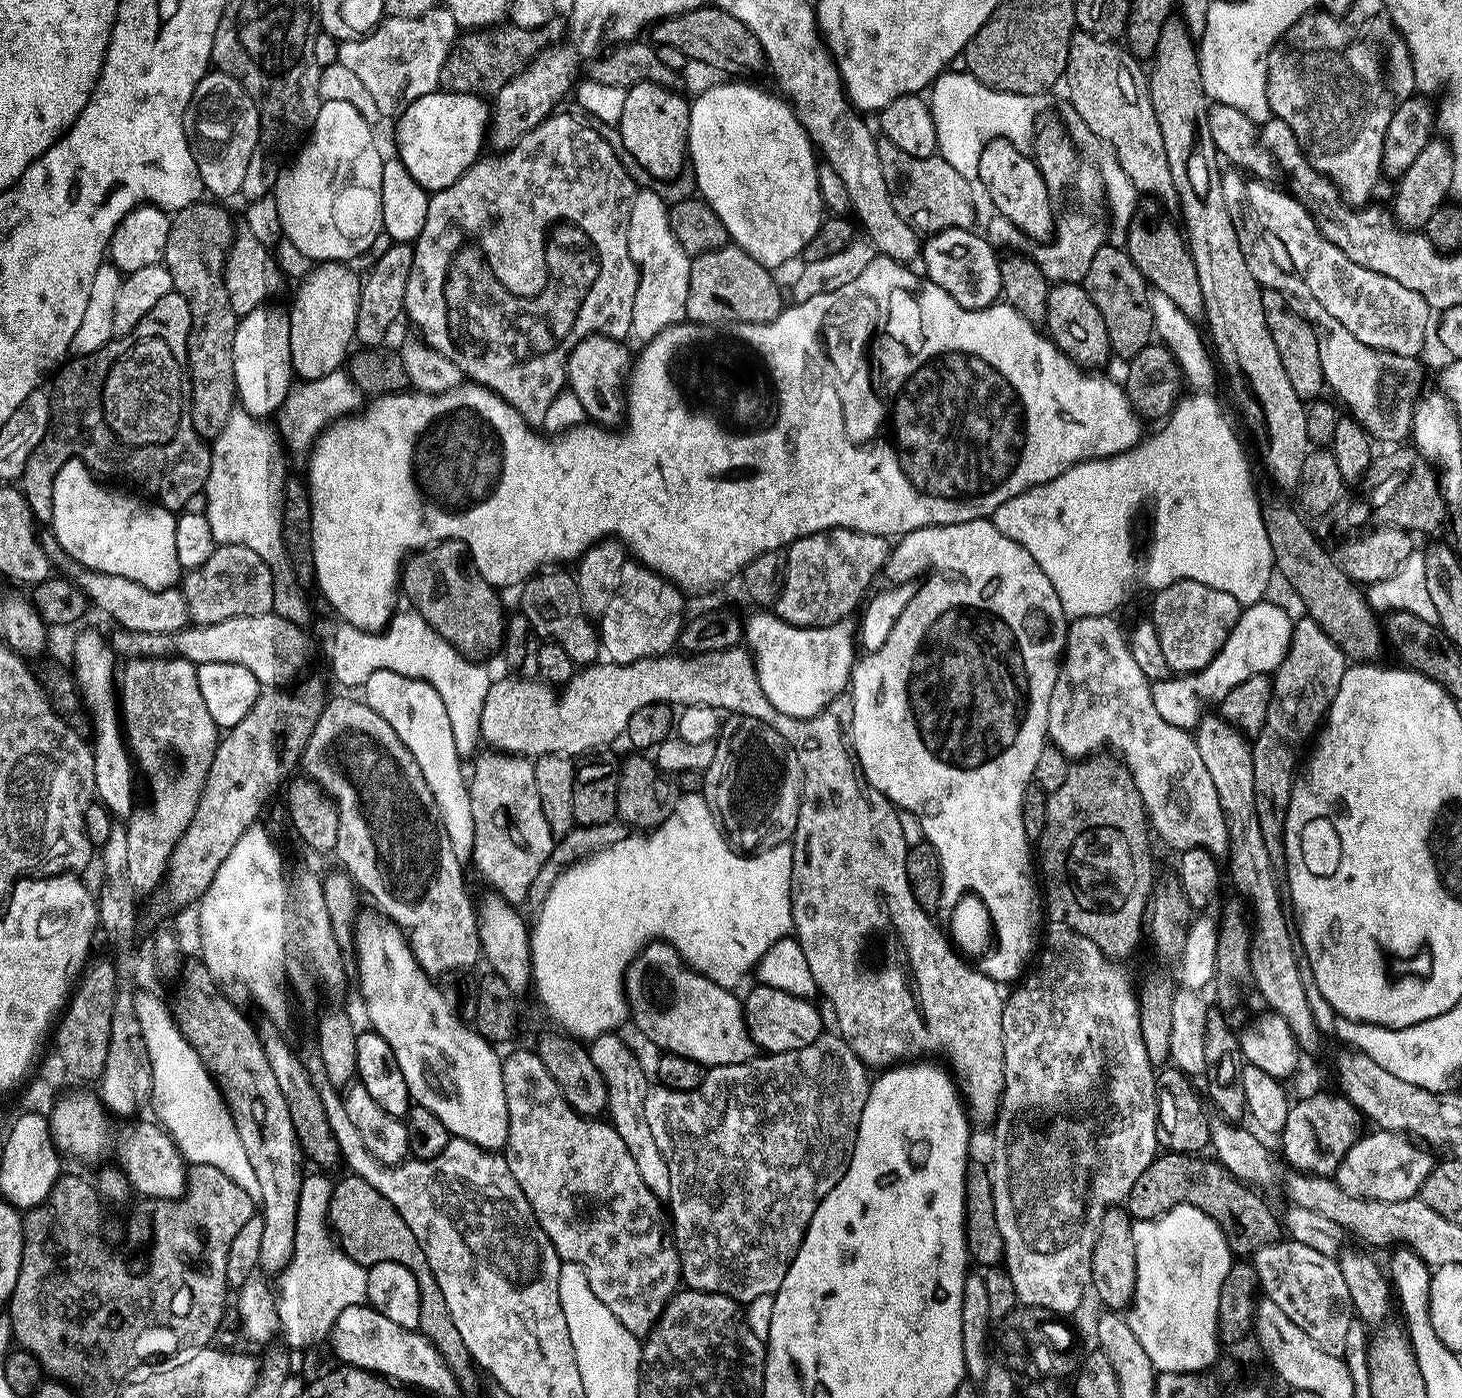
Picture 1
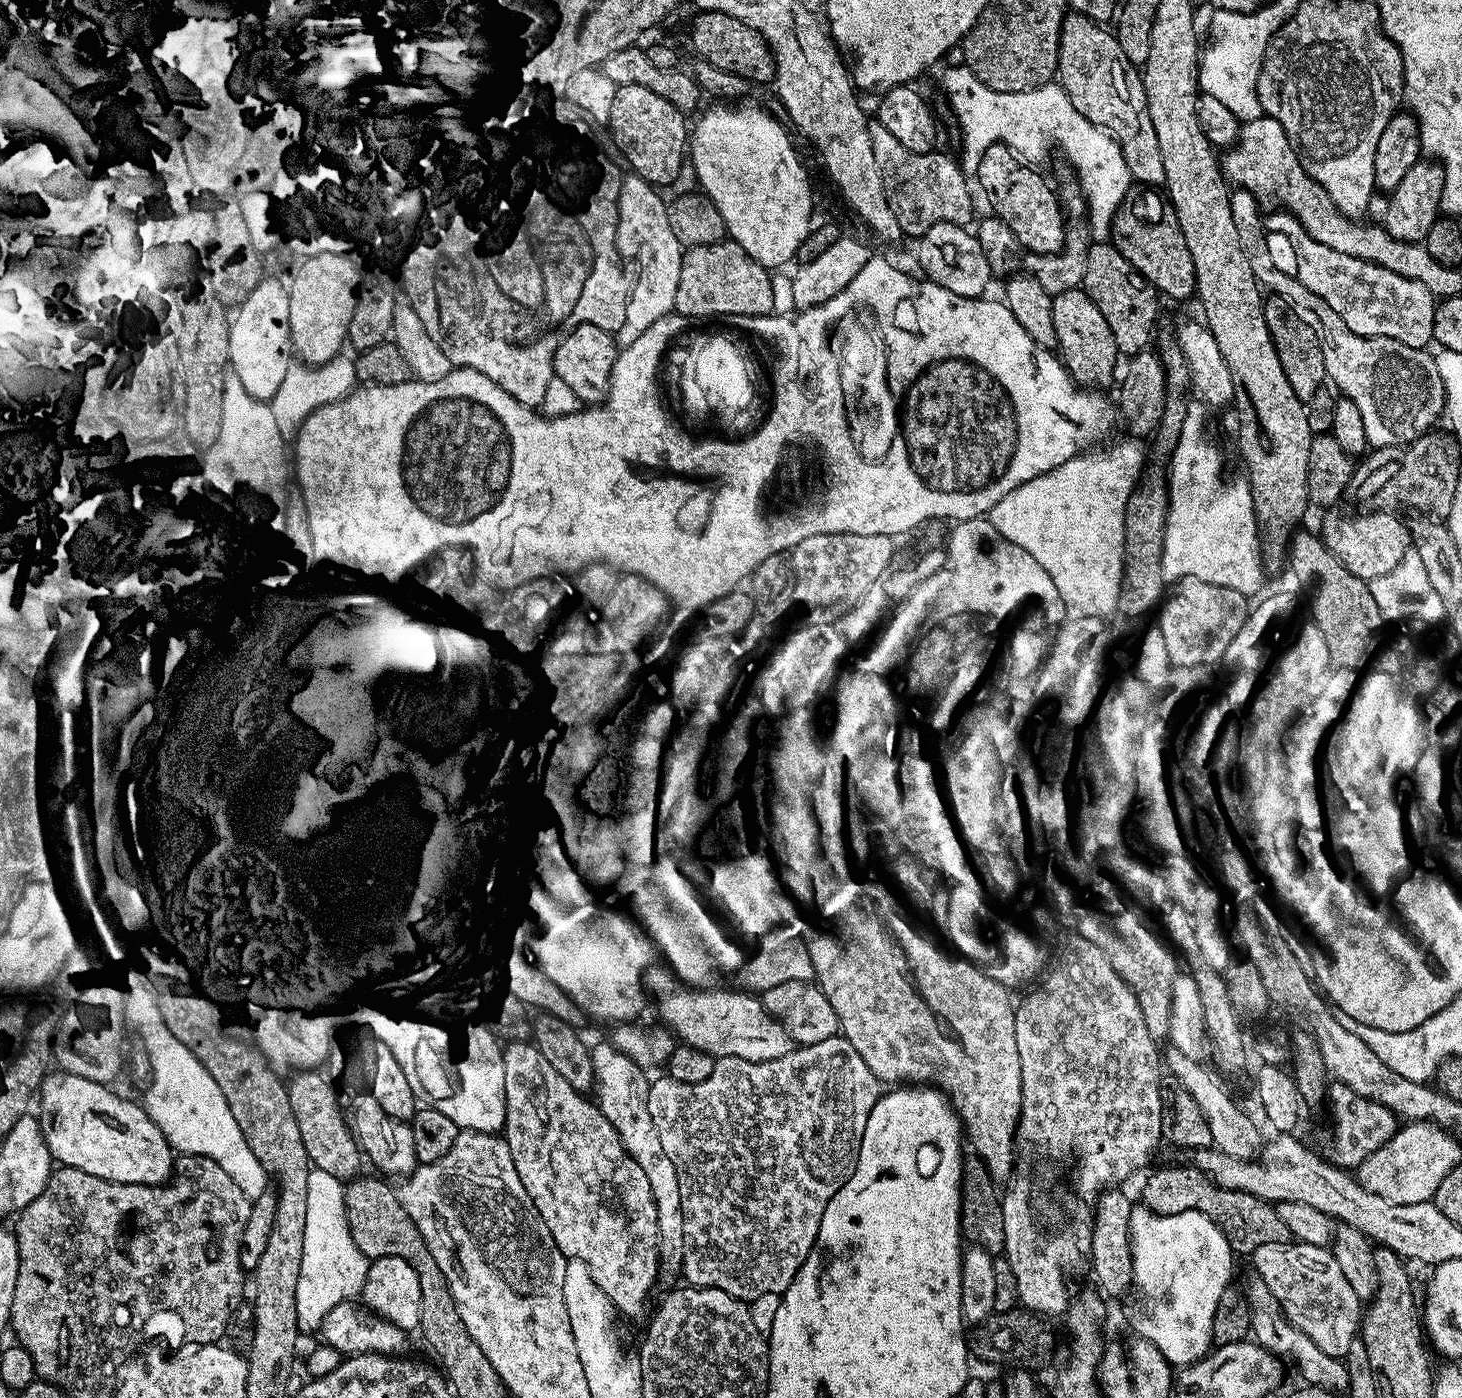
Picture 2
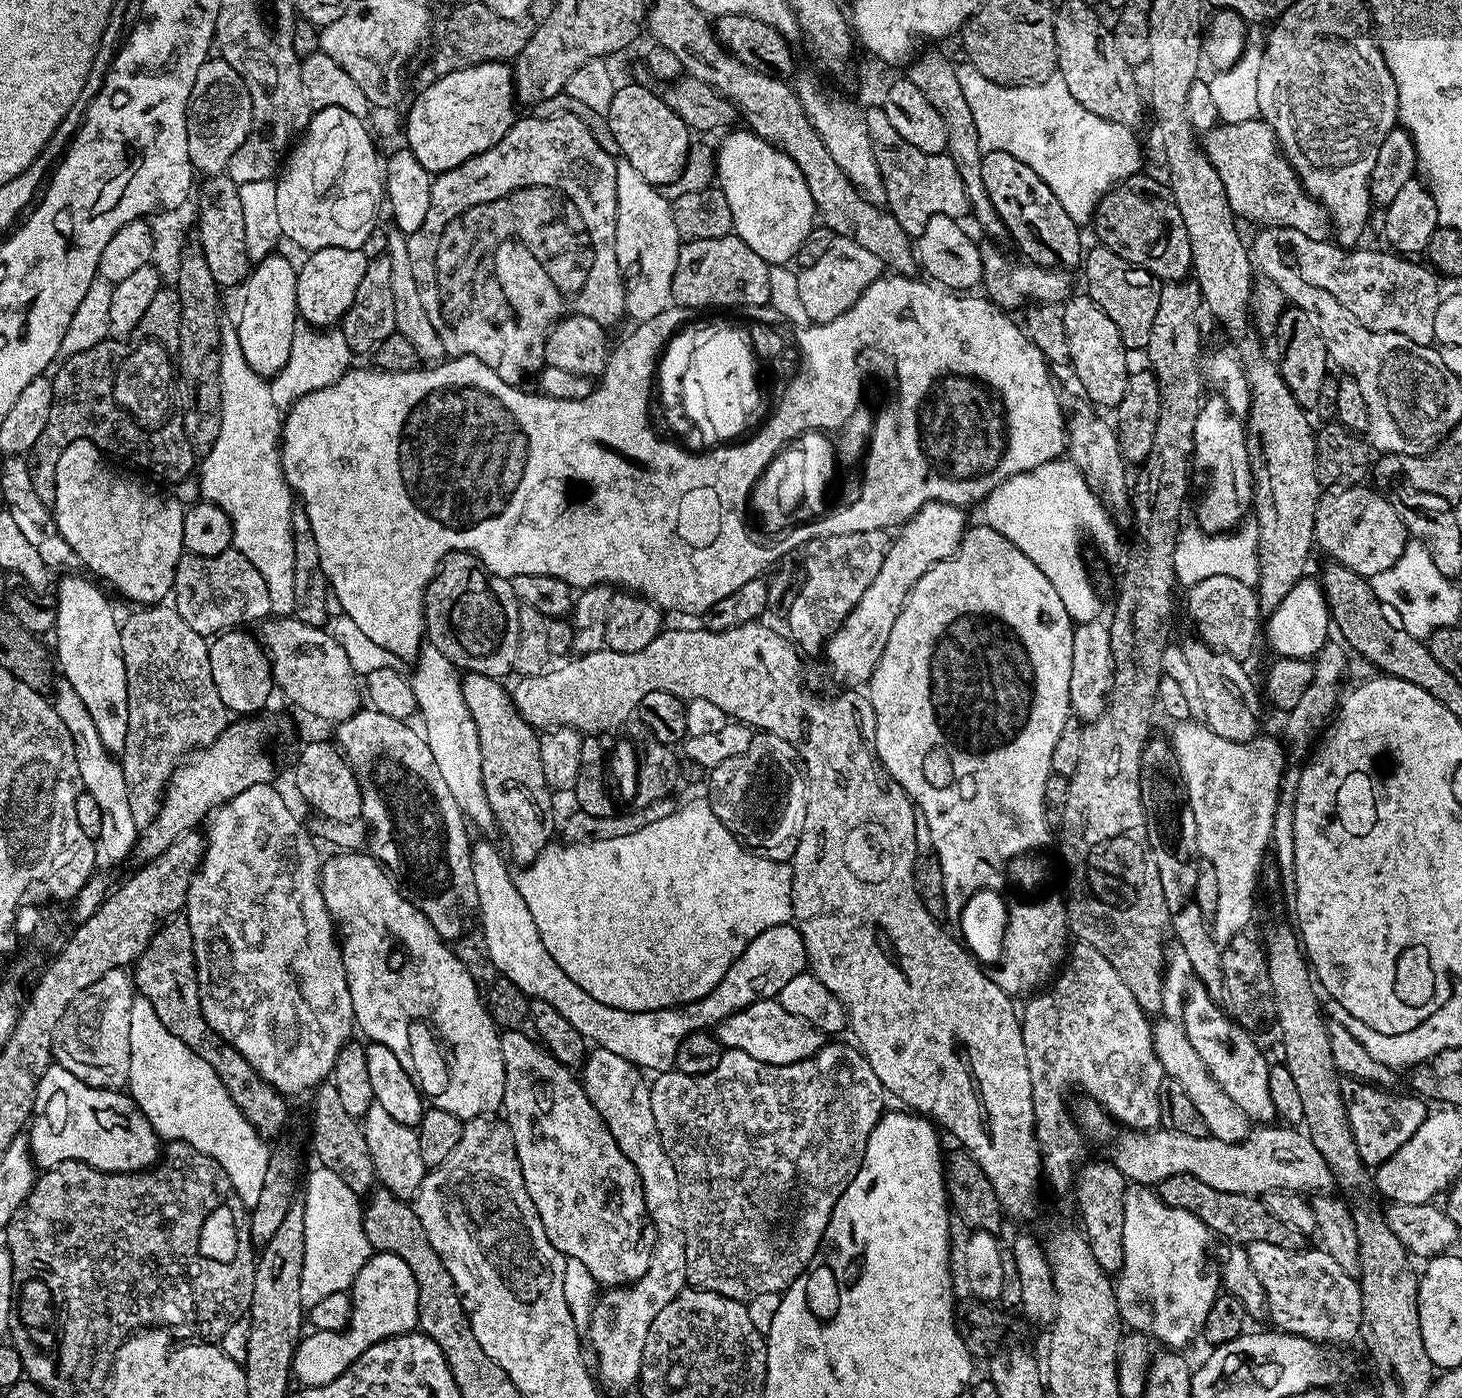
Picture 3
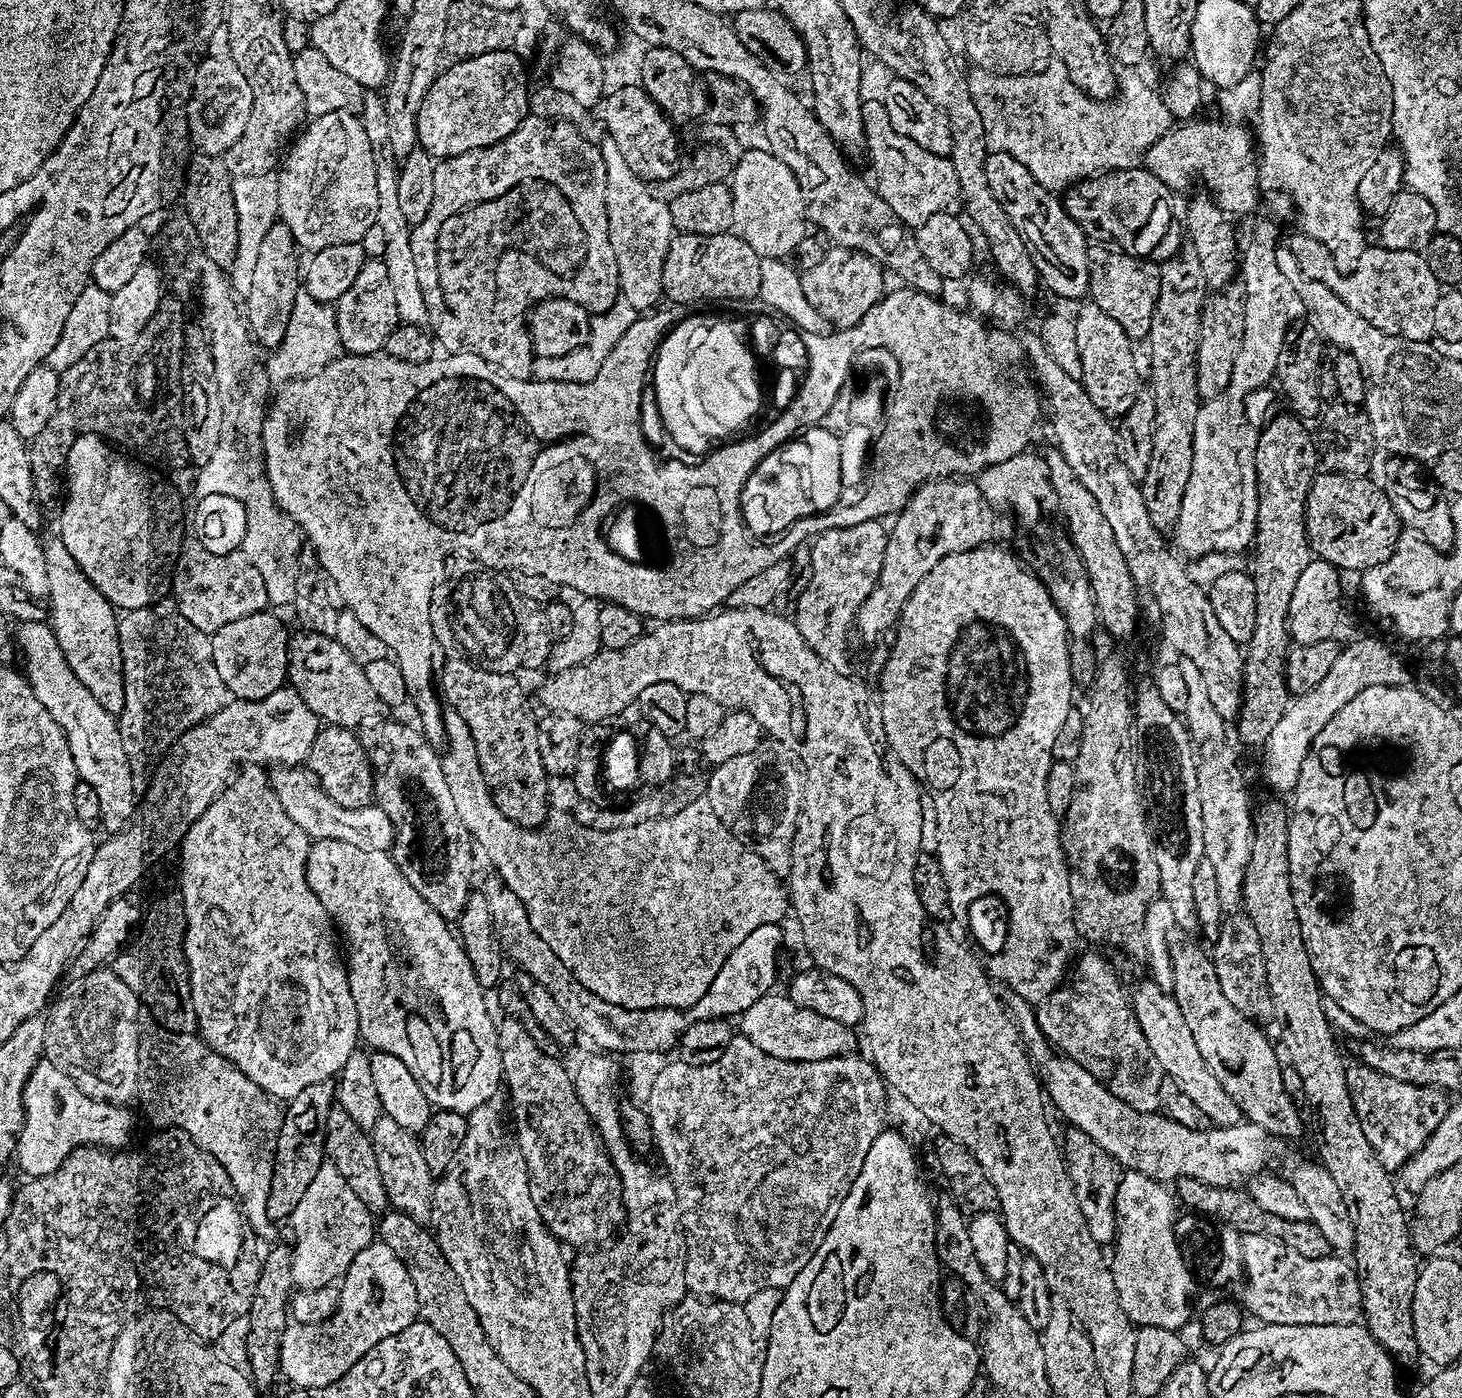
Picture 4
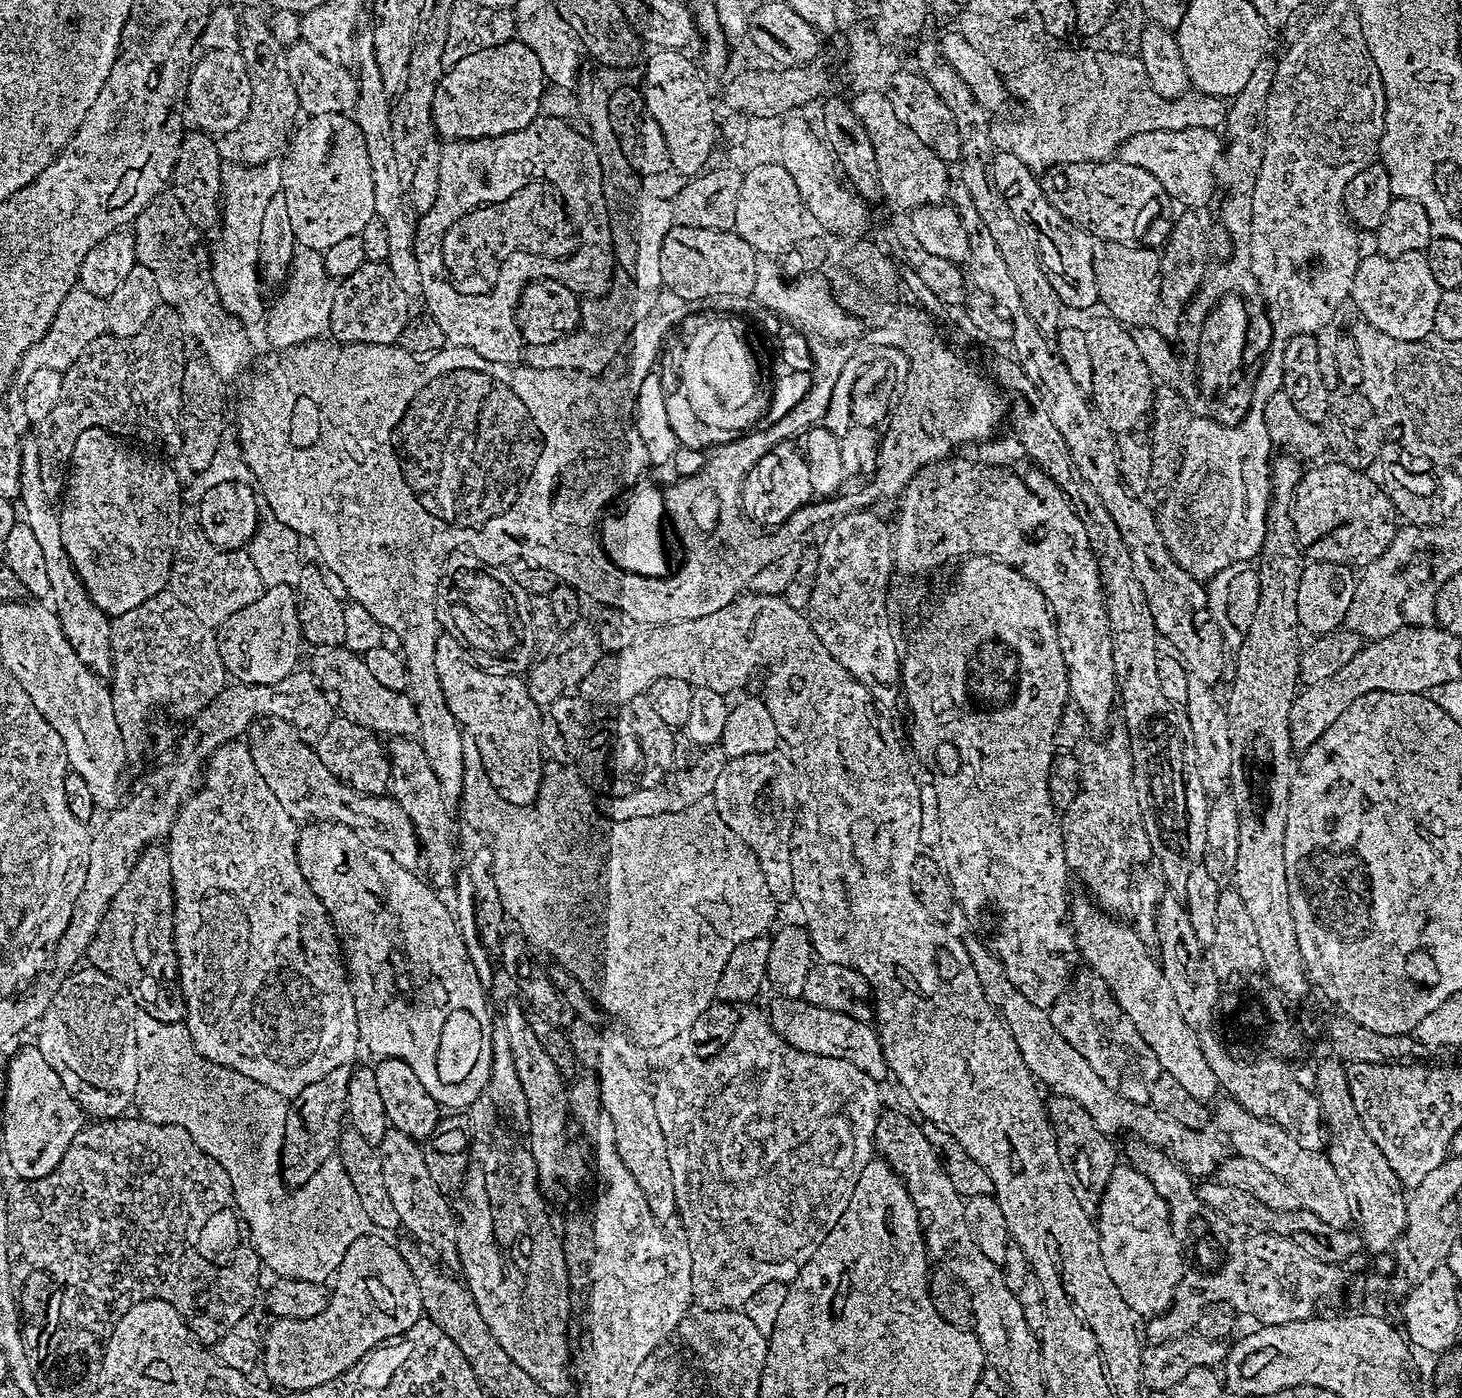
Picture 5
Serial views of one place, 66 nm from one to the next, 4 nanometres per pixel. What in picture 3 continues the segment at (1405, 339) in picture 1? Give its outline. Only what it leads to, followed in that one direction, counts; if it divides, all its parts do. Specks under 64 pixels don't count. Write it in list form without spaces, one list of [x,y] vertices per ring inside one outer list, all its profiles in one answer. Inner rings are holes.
[[[1293,228],[1279,229],[1278,236],[1292,251],[1294,267],[1300,273],[1300,277],[1310,286],[1318,286],[1326,290],[1326,294],[1334,294],[1338,302],[1347,312],[1353,316],[1359,324],[1366,326],[1375,332],[1393,332],[1402,334],[1407,340],[1413,340],[1416,344],[1431,345],[1434,341],[1434,314],[1441,302],[1442,292],[1436,289],[1438,276],[1431,267],[1423,263],[1415,264],[1415,259],[1405,258],[1395,251],[1388,252],[1360,252],[1361,250],[1345,250],[1328,240],[1315,240],[1306,238],[1302,230]]]

